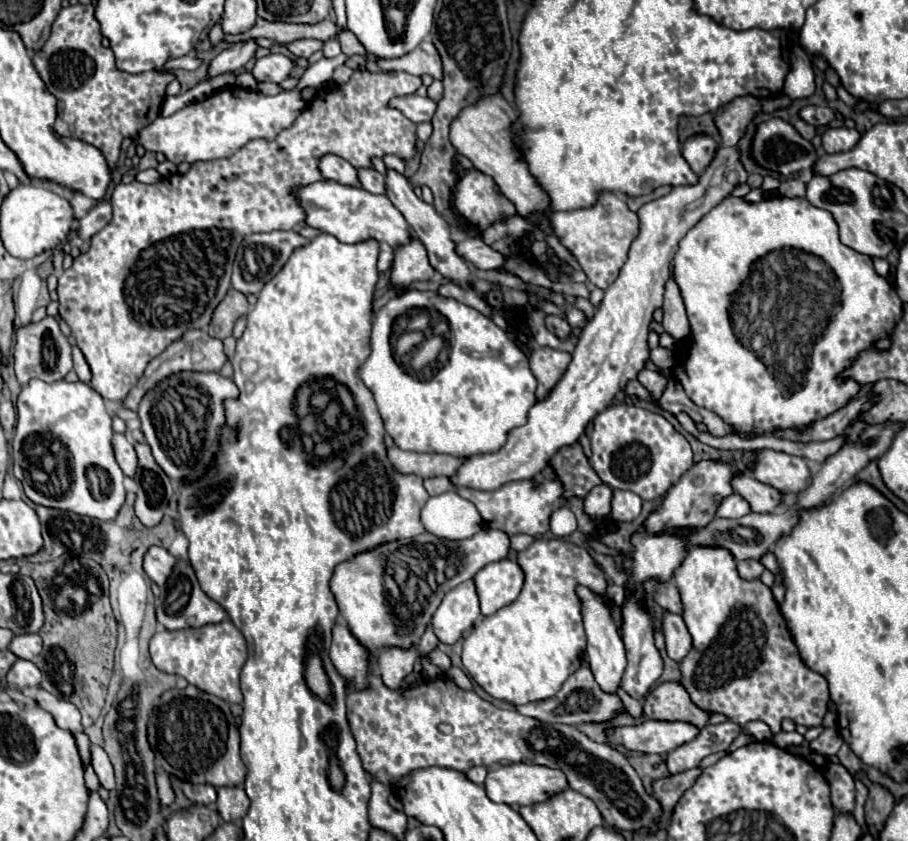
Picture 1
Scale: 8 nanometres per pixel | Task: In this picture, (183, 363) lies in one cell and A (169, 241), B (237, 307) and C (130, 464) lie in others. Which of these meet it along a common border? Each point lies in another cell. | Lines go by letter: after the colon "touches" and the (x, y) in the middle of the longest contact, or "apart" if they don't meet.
A: touches (159, 355)
B: touches (214, 336)
C: apart

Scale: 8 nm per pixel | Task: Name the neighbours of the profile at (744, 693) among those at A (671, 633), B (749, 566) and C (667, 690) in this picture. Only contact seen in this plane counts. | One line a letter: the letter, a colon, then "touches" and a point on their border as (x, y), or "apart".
A: touches (690, 635)
B: touches (743, 577)
C: touches (693, 701)

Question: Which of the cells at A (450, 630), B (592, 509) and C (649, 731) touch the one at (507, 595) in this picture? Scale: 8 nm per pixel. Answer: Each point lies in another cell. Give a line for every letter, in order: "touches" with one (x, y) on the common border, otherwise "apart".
A: touches (478, 596)
B: apart
C: apart

